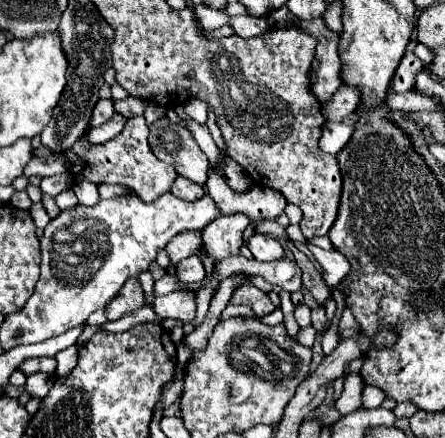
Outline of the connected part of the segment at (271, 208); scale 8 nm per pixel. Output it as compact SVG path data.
M213 169L209 171L205 189L213 197L217 207L223 211L223 215L245 213L253 223L263 223L265 219L277 219L287 205L287 201L279 191L261 185L253 185L246 193L235 193L227 185L225 177L221 177Z

